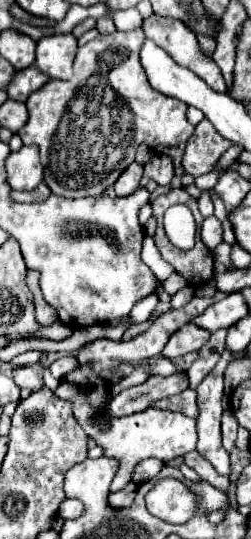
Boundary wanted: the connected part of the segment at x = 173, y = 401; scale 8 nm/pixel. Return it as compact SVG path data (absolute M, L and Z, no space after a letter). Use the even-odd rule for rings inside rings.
M185 389L179 395L167 397L163 401L163 407L157 409L169 409L169 411L179 411L191 419L197 419L197 403L195 403L195 391Z

